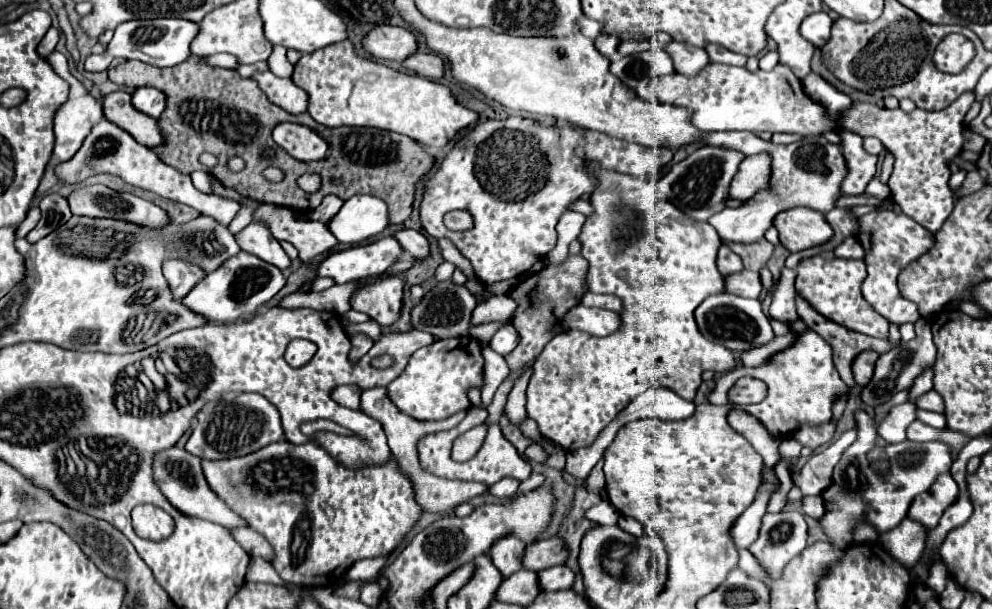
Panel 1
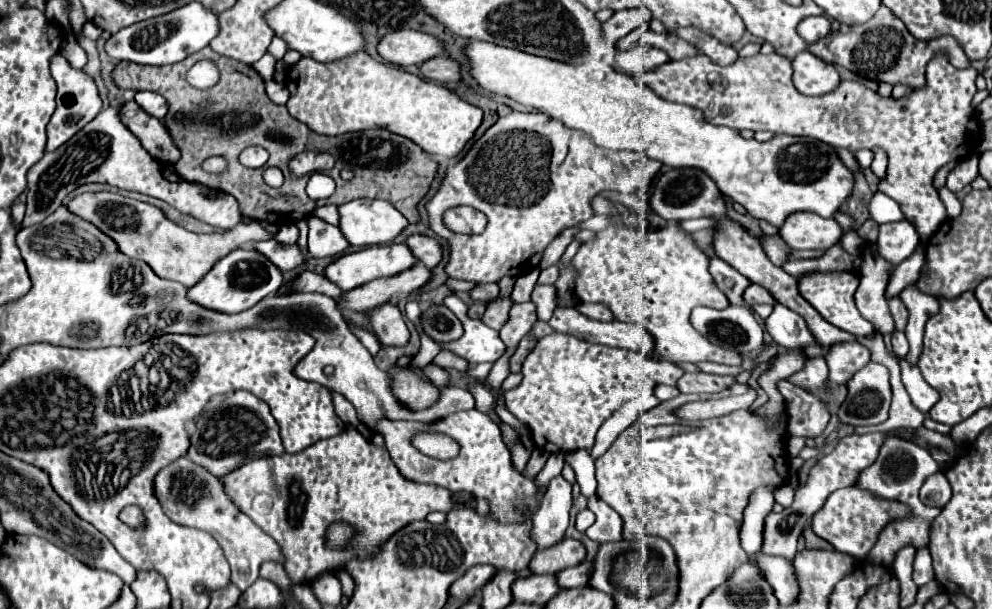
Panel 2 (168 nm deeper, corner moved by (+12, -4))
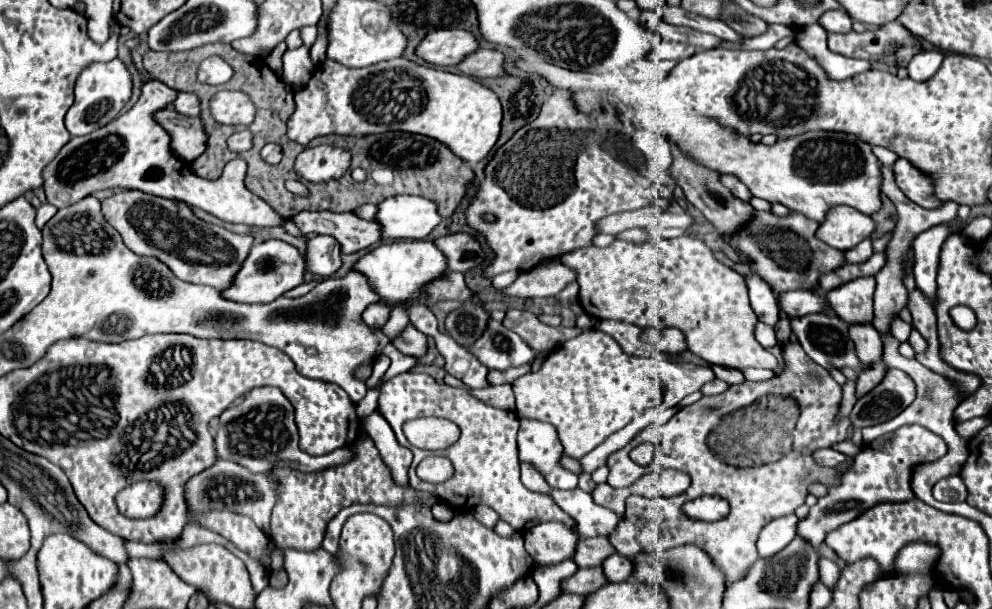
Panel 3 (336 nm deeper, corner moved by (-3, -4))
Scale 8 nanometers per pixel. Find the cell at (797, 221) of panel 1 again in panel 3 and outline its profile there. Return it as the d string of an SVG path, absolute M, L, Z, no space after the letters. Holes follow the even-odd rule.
M836 206L828 212L826 220L820 224L816 236L836 250L850 250L862 240L870 238L876 228L872 216L860 214L850 206Z

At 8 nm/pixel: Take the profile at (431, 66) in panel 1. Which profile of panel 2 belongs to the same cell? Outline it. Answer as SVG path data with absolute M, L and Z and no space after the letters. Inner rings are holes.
M435 56L431 60L425 60L419 66L421 76L425 76L427 80L433 82L457 82L459 80L459 66L457 62L443 58L443 56Z

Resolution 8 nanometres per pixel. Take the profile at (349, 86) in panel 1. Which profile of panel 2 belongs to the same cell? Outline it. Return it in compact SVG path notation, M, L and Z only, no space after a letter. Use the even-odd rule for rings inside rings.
M365 52L327 64L301 58L287 68L285 86L291 92L287 102L289 114L317 134L337 136L355 130L383 128L417 142L427 154L447 158L463 150L483 120L481 108L467 104L441 84L377 62Z

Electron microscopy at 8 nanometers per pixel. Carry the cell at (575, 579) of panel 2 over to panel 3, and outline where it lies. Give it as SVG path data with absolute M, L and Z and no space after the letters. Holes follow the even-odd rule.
M612 554L610 558L604 560L602 568L604 568L604 574L608 576L610 582L626 582L632 578L632 558Z

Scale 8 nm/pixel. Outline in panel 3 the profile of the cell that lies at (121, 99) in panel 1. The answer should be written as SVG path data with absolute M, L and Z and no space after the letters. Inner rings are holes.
M166 108L156 114L156 120L172 136L172 150L184 162L192 162L206 150L208 136L200 118L188 118L172 108Z

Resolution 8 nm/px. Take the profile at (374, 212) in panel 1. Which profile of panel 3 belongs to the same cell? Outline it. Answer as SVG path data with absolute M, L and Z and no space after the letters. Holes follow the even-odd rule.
M394 196L378 204L378 218L384 240L422 240L442 220L430 198Z

